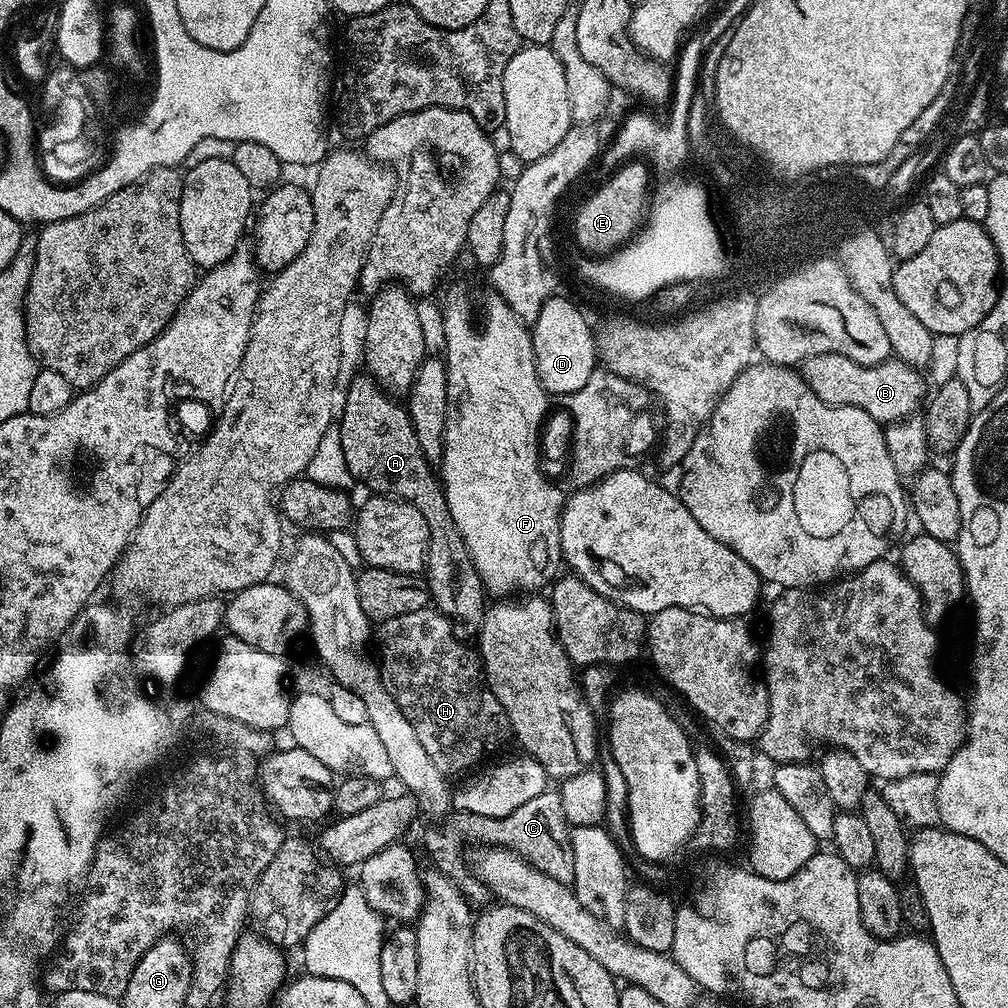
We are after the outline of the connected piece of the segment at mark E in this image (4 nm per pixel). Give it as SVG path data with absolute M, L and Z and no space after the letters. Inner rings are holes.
M640 161L635 166L620 172L612 182L608 182L596 196L582 206L578 206L576 216L576 232L580 238L578 248L592 256L606 256L627 243L633 237L634 231L641 225L644 216L639 214L638 208L646 208L648 182L650 180L649 167Z

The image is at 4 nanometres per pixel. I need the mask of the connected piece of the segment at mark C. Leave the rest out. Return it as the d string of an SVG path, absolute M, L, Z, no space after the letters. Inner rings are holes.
M545 790L538 794L538 798L533 798L531 802L526 802L523 806L518 806L514 814L506 818L486 818L477 812L453 811L451 815L443 821L441 828L428 828L424 832L424 848L432 855L435 871L446 874L452 880L455 880L460 886L460 891L465 897L485 895L486 889L475 876L472 875L469 865L460 857L460 847L463 846L464 840L473 840L471 843L476 846L495 846L498 848L508 848L511 852L516 852L523 860L533 864L542 874L548 874L562 884L571 885L574 878L574 854L568 841L570 835L570 825L566 814L562 810L562 798L559 791Z

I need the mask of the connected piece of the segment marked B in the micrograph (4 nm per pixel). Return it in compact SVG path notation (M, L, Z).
M837 352L814 354L800 361L798 371L806 386L810 386L810 390L814 390L814 394L818 394L824 404L841 404L866 410L866 414L870 414L870 418L874 418L882 426L913 415L926 400L925 377L917 369L897 358L883 360L874 366L862 366Z

